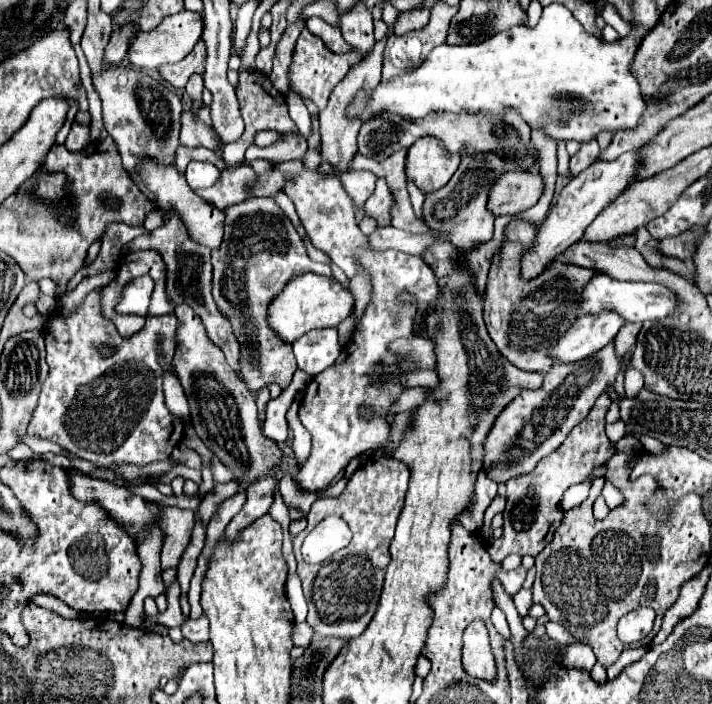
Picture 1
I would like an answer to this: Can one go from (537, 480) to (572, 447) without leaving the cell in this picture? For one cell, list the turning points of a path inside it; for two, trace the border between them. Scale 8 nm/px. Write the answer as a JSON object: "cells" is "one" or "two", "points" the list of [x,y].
{"cells":"one","points":[[561,472]]}

